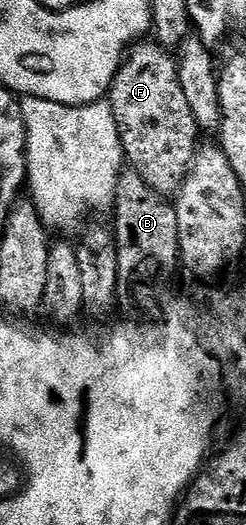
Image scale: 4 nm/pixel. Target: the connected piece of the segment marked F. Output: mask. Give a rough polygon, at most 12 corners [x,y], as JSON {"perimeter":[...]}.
{"perimeter":[[139,39],[108,89],[122,155],[169,193],[200,142],[177,59]]}

